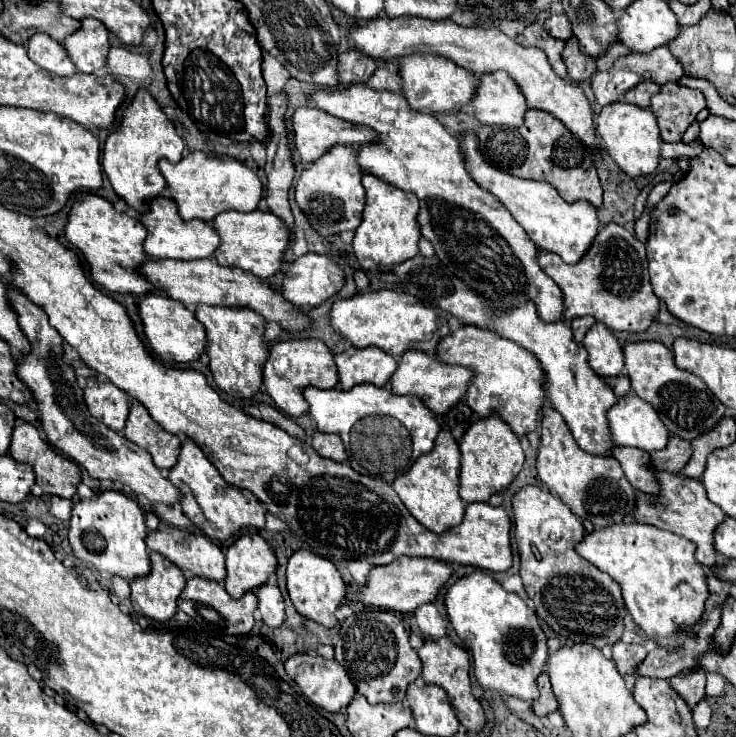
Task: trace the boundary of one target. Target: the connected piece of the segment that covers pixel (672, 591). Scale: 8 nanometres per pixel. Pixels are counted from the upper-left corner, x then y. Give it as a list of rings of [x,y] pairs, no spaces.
[[[612,523],[602,529],[594,529],[592,533],[584,535],[582,541],[574,545],[574,551],[596,565],[600,571],[608,573],[622,589],[624,603],[632,613],[634,623],[644,631],[648,637],[664,637],[676,631],[682,625],[694,625],[700,621],[704,611],[704,601],[708,599],[706,593],[706,571],[694,559],[694,543],[672,533],[666,529],[658,529],[646,523]]]

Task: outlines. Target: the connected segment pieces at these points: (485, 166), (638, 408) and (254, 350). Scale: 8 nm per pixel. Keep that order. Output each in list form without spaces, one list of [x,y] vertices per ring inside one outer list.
[[[470,131],[460,135],[460,149],[464,153],[464,163],[466,163],[470,177],[482,189],[492,193],[512,213],[512,217],[524,227],[524,231],[536,243],[536,247],[560,255],[564,263],[580,261],[580,257],[584,255],[584,251],[590,247],[592,239],[598,233],[596,209],[588,201],[576,201],[576,203],[568,205],[550,183],[518,179],[514,175],[508,175],[508,173],[496,169],[492,163],[488,163],[484,159],[484,155],[478,149],[476,135]]]
[[[628,393],[608,409],[610,439],[618,447],[636,447],[642,451],[664,449],[668,443],[668,429],[660,421],[650,403],[636,393]]]
[[[198,305],[194,315],[206,327],[206,355],[210,357],[210,371],[216,385],[226,393],[236,387],[244,397],[252,397],[262,385],[262,367],[268,357],[268,347],[262,339],[264,317],[248,307],[214,305]]]

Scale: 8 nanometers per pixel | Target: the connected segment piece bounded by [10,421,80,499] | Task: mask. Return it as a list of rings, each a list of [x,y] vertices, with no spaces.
[[[22,421],[22,423],[18,423],[14,427],[12,445],[10,445],[10,457],[16,459],[16,461],[22,461],[22,463],[30,463],[34,467],[36,483],[40,485],[40,489],[44,493],[66,497],[66,499],[72,499],[76,495],[76,487],[80,483],[80,467],[72,459],[68,459],[66,455],[56,453],[46,441],[42,441],[38,431],[30,423]]]

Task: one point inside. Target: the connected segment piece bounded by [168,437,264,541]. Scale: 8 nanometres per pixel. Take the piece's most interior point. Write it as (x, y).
(228, 509)

